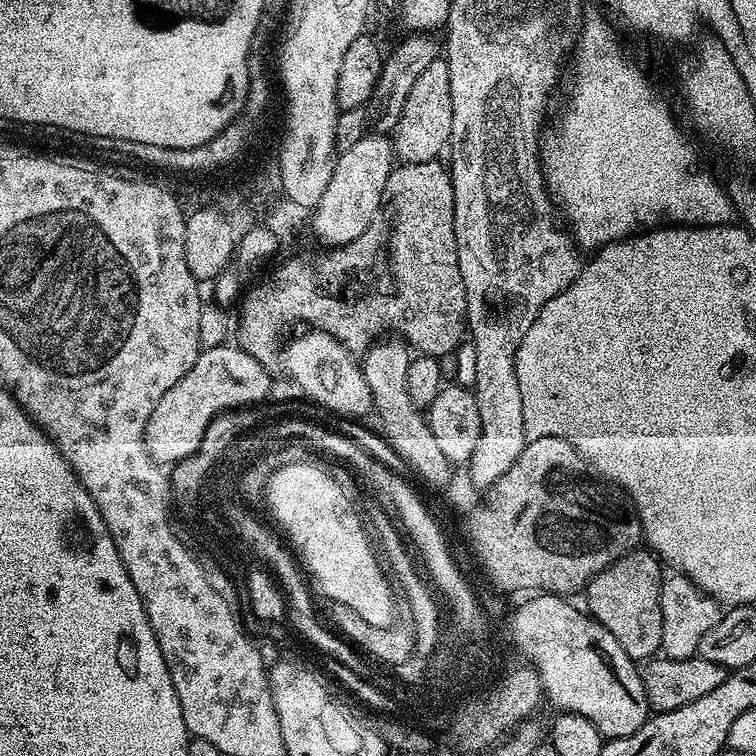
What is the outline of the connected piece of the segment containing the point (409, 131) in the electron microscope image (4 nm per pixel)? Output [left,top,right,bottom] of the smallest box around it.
[394,58,452,164]

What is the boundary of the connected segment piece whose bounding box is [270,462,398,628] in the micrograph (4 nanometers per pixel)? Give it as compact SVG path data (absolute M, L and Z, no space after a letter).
M285 462L285 464L282 465L280 475L272 480L272 484L270 485L270 498L272 499L272 508L276 508L276 516L280 516L280 524L284 524L285 530L288 533L292 533L292 540L296 540L296 555L301 565L306 569L311 583L315 585L317 589L320 587L321 590L329 596L329 601L331 601L332 604L352 607L354 612L357 613L358 616L362 616L371 628L390 628L393 626L398 616L398 608L394 603L393 589L389 577L382 571L381 562L377 557L377 553L363 532L363 527L360 525L360 512L358 511L357 505L354 503L354 500L344 500L343 497L340 497L340 491L332 485L331 475L326 473L326 471L321 468L321 465L316 462L294 462L294 464L292 464L292 462Z

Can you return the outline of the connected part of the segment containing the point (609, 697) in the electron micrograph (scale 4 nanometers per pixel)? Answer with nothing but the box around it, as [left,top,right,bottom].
[512,594,650,738]

